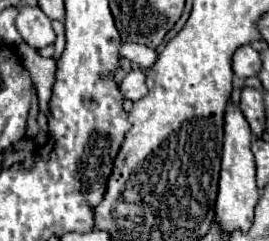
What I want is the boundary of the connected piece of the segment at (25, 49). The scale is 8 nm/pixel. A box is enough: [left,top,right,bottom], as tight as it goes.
[18,42,56,116]

